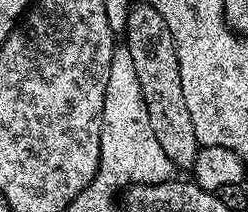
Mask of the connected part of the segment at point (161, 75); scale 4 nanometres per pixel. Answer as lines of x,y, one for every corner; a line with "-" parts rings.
149,31
124,33
123,41
131,51
135,75
139,75
139,87
143,87
147,119
151,119
151,131
155,131
159,147
163,147
167,159
171,159
171,163
178,170
192,170
199,146
195,137
195,126
191,124
191,114
187,111
187,103
183,103
182,80
179,79
179,60
175,45
161,45
159,41
155,43

